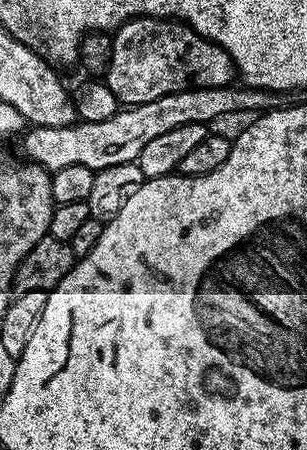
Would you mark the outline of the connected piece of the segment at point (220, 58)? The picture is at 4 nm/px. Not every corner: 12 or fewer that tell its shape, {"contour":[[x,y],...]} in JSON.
{"contour":[[183,21],[115,30],[103,80],[125,107],[235,77]]}

